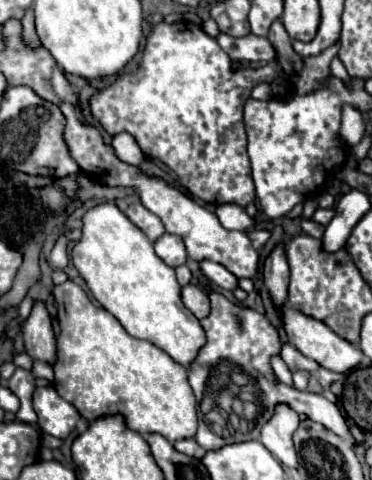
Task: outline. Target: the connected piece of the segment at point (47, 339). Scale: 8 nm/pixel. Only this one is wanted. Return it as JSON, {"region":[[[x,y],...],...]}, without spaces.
{"region":[[[34,302],[28,320],[24,322],[24,346],[34,360],[54,364],[56,360],[56,338],[52,332],[52,318],[44,302]]]}

